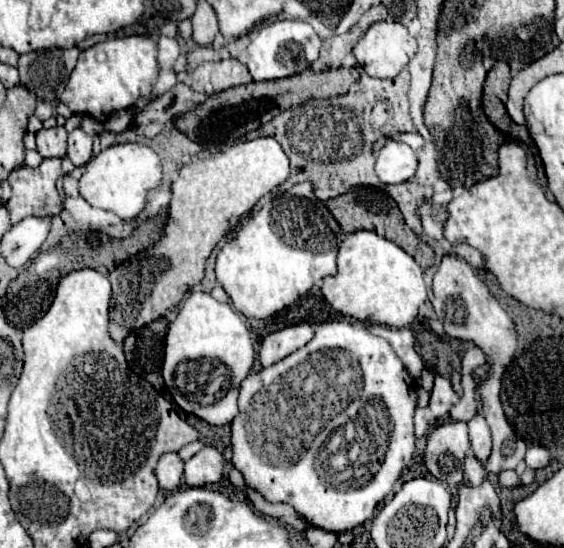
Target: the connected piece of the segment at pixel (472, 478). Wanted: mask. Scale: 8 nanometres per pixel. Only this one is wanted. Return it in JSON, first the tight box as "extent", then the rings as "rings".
{"extent":[465,454,487,486],"rings":[[[469,454],[465,458],[465,482],[471,486],[479,486],[485,480],[485,476],[487,476],[487,472],[481,466],[481,462],[473,454]]]}

